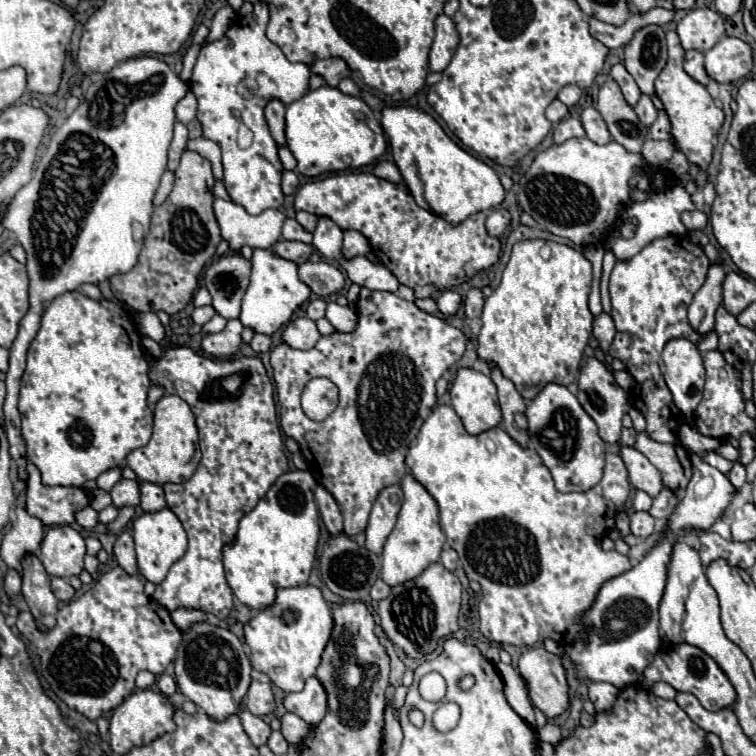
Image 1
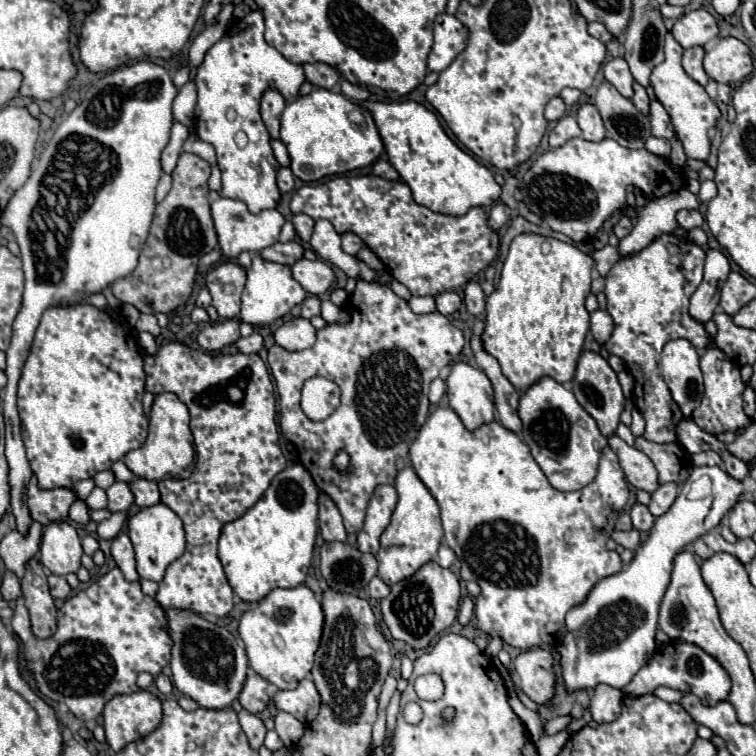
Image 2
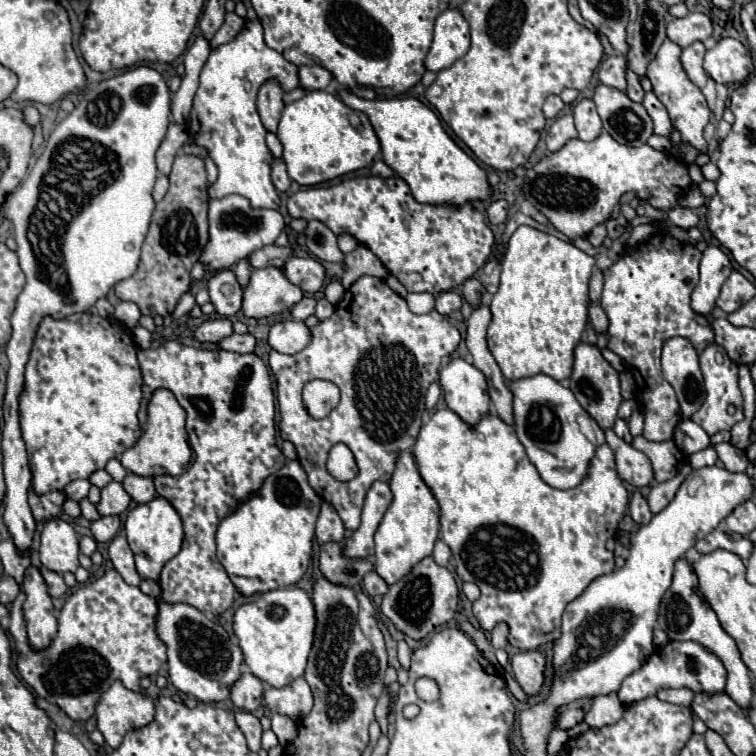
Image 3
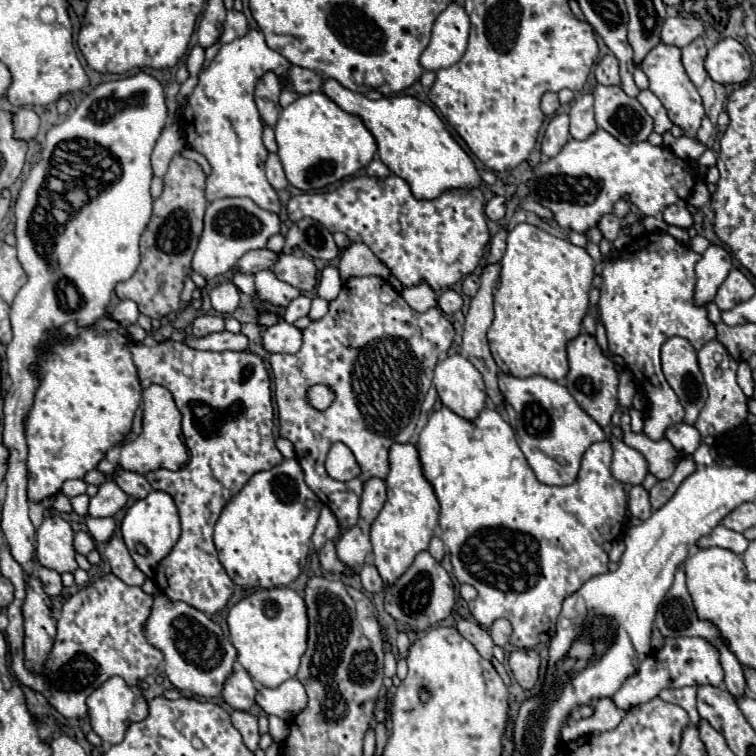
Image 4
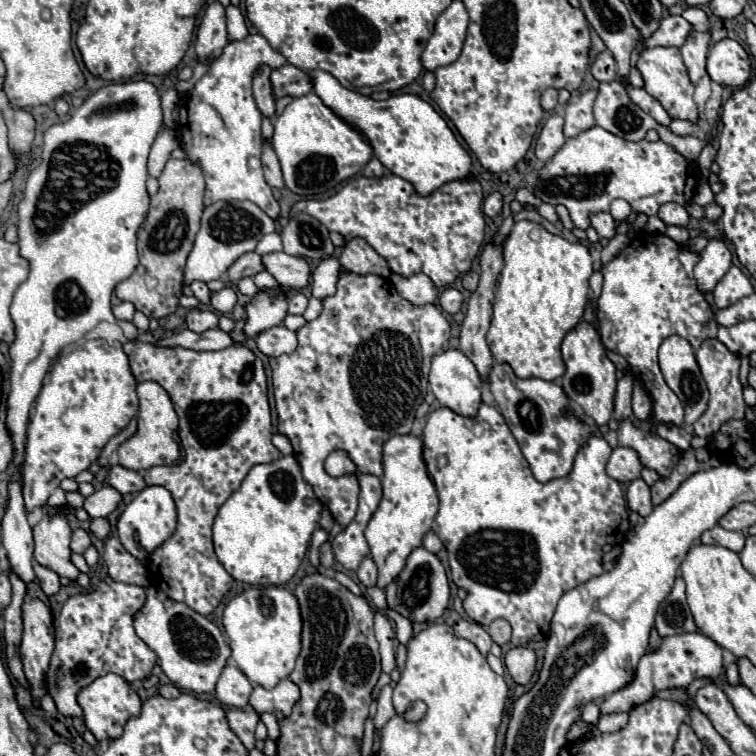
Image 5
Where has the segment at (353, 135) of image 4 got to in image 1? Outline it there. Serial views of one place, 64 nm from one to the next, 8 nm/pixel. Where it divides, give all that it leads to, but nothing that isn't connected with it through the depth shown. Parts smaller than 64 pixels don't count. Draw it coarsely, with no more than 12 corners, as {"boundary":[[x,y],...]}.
{"boundary":[[320,86],[288,104],[284,134],[306,178],[388,148],[364,100]]}

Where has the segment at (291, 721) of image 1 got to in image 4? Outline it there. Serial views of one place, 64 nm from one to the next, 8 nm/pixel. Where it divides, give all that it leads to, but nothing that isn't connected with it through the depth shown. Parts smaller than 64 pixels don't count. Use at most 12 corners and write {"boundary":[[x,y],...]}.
{"boundary":[[268,716],[270,736],[274,742],[284,742],[288,722],[278,716]]}

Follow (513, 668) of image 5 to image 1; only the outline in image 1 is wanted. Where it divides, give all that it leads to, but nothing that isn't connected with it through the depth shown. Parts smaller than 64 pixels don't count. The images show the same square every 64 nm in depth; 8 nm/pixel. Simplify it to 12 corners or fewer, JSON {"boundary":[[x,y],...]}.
{"boundary":[[542,646],[518,658],[528,696],[546,716],[568,708],[562,662]]}

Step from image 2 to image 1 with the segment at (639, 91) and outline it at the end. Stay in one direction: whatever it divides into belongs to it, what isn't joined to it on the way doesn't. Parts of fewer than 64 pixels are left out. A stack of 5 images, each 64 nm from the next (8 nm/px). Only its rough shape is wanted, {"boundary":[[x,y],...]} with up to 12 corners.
{"boundary":[[642,94],[634,110],[642,124],[652,126],[658,110],[648,94]]}

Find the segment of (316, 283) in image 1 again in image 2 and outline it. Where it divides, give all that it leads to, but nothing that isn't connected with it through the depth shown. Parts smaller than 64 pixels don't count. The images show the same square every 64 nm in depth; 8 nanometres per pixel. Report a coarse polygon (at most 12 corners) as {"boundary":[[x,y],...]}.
{"boundary":[[296,260],[294,280],[320,296],[334,286],[334,272],[320,260]]}

